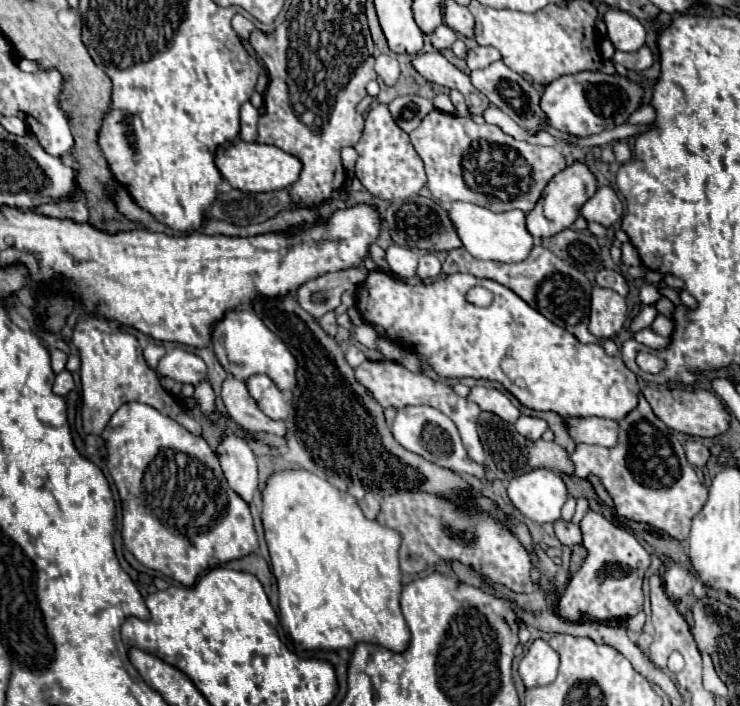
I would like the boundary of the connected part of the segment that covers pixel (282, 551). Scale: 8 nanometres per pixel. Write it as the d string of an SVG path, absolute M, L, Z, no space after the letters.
M280 471L274 473L268 483L266 489L262 493L262 523L264 523L264 535L266 535L266 543L270 549L270 567L276 583L278 583L278 591L280 591L280 599L278 599L278 607L280 607L280 621L282 627L290 633L292 641L308 651L354 651L354 647L358 643L372 643L372 645L382 645L388 651L394 653L402 653L408 647L410 641L410 629L404 621L404 615L400 611L400 593L402 593L402 573L400 573L400 563L398 563L398 549L402 543L402 535L396 529L384 527L376 521L370 521L364 517L364 513L360 511L358 503L354 497L346 495L344 491L336 489L334 485L330 485L328 481L324 481L322 477L308 473L308 471Z

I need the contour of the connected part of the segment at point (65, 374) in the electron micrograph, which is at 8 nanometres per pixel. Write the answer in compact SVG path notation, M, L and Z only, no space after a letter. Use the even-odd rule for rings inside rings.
M62 371L62 373L58 373L56 379L54 379L54 387L52 387L52 391L54 391L56 395L60 395L60 397L66 397L72 389L74 389L74 379L72 379L70 371Z

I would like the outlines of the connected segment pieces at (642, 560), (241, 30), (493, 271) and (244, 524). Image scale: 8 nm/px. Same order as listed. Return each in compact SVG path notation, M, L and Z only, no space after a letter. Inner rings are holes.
M588 511L580 521L580 529L582 545L586 547L588 555L560 595L558 615L566 621L578 623L582 617L588 621L616 621L640 613L644 605L642 581L646 569L650 567L650 553L636 541L632 533L616 527L600 513Z
M236 15L236 17L232 19L232 27L234 27L234 31L236 31L242 39L248 39L248 37L250 37L250 33L254 31L252 21L248 21L248 19L246 19L246 17L242 17L242 15Z
M536 245L526 261L512 263L512 265L498 263L498 261L474 259L464 247L460 247L460 249L454 249L448 253L446 261L442 263L442 273L446 273L446 275L450 275L450 273L472 273L476 277L494 279L500 285L512 289L518 297L522 297L530 307L540 311L546 319L564 327L566 331L570 331L580 343L598 343L598 339L588 331L590 291L592 291L588 277L582 271L570 267L570 263L562 263L562 259L558 259L546 247Z
M124 403L106 425L102 439L106 449L104 461L122 501L122 541L142 565L190 587L202 571L258 551L250 509L228 487L216 453L202 437L194 437L150 405Z

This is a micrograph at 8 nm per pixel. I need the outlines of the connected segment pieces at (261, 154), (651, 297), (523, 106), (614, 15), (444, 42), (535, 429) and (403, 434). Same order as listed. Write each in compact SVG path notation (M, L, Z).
M242 139L226 143L216 151L216 167L220 169L222 177L234 189L250 191L250 193L288 189L300 177L300 171L302 171L302 163L298 157L294 157L294 155L274 147L274 145L246 143Z
M644 281L644 285L640 287L640 301L642 301L644 305L654 305L658 299L660 299L658 289L656 289L656 287L652 287L650 283L646 283L646 281Z
M496 61L496 63L492 63L492 65L486 67L486 69L472 71L470 77L472 77L472 83L476 85L476 89L478 89L480 93L484 93L492 105L496 105L496 107L502 109L506 115L510 115L510 117L512 117L522 129L526 129L530 135L540 133L540 131L546 131L548 119L546 119L546 113L544 113L542 107L540 107L540 97L542 97L542 93L540 93L532 83L528 83L522 75L510 71L502 61Z
M608 7L602 19L608 27L608 39L618 51L638 51L644 45L646 31L636 17Z
M442 23L442 25L430 35L430 41L432 41L432 45L434 45L436 49L440 49L440 51L442 51L442 49L450 49L452 43L456 41L456 33Z
M522 415L518 419L518 423L516 423L516 431L522 437L530 439L530 441L538 441L544 435L546 429L548 429L548 423L544 419L538 419L538 417L526 417L526 415Z
M420 405L420 407L398 409L398 415L392 423L392 435L404 449L408 449L408 451L412 451L412 453L416 453L416 455L440 465L440 467L452 469L454 473L474 475L478 479L482 479L482 475L484 475L482 467L478 467L476 463L470 463L470 459L466 455L466 449L462 447L462 441L460 441L460 435L458 435L458 429L456 429L454 421L450 417L442 415L434 407Z

